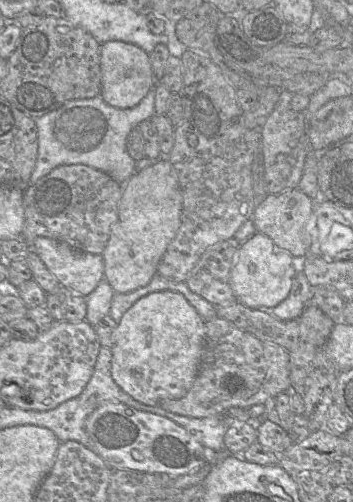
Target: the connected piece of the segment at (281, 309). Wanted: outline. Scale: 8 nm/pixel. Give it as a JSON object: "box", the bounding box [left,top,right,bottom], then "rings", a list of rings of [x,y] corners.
{"box":[270,270,312,321],"rings":[[[303,270],[297,272],[293,278],[291,290],[281,303],[270,312],[279,320],[290,321],[298,318],[306,305],[310,302],[312,288]]]}

